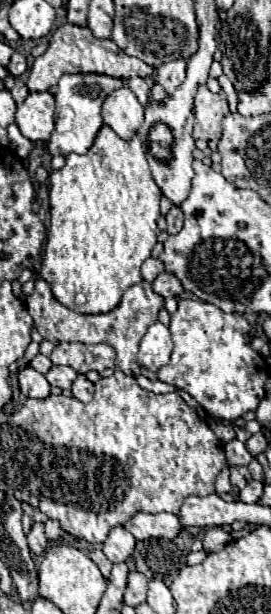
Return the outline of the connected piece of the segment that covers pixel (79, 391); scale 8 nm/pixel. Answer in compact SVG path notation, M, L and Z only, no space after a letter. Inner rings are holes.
M79 374L77 376L77 380L73 382L73 396L79 400L79 402L89 402L91 398L93 398L93 392L95 392L95 388L93 388L93 382L89 382L83 374Z

